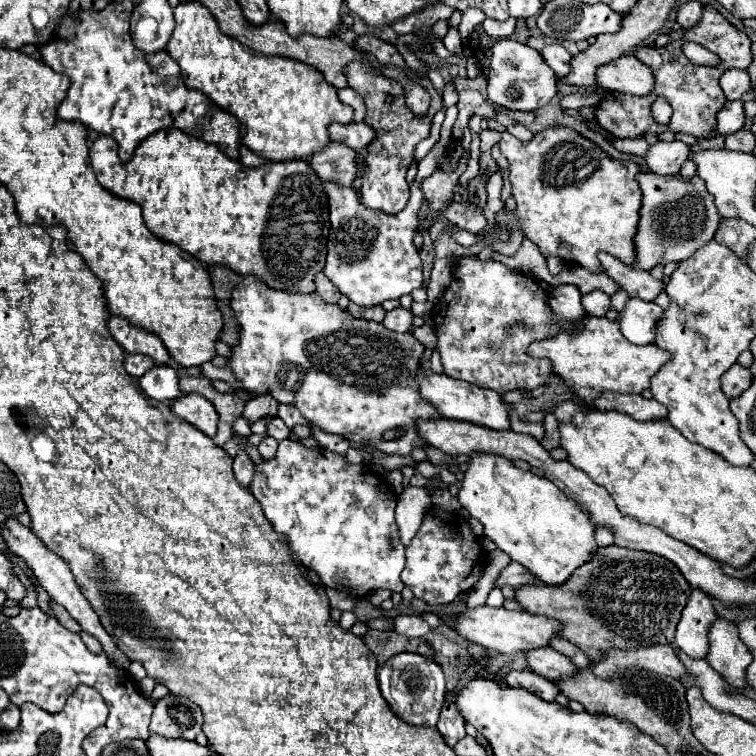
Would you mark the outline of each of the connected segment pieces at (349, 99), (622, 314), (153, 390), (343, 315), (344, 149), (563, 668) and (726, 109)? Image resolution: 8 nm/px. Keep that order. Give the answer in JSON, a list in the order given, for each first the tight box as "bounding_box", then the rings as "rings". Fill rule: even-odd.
[{"bounding_box":[337,87,365,121],"rings":[[[349,87],[339,89],[337,97],[339,97],[341,103],[345,103],[345,105],[349,105],[353,109],[355,121],[363,121],[363,117],[365,117],[365,103],[363,103],[363,99],[353,89],[349,89]]]},{"bounding_box":[619,299,663,345],"rings":[[[629,299],[625,309],[619,311],[619,329],[633,345],[649,345],[655,341],[655,329],[663,315],[663,309],[655,303]]]},{"bounding_box":[139,365,181,401],"rings":[[[161,365],[161,367],[153,367],[149,373],[145,373],[139,379],[143,391],[157,401],[175,401],[181,391],[179,391],[179,377],[177,371]]]},{"bounding_box":[229,277,441,455],"rings":[[[245,277],[243,283],[233,291],[233,299],[231,299],[231,309],[241,325],[241,343],[237,347],[233,347],[231,359],[229,359],[229,367],[235,373],[235,377],[245,385],[245,389],[251,395],[261,395],[261,393],[271,393],[279,403],[291,403],[295,407],[299,407],[299,411],[317,427],[321,427],[327,433],[337,433],[343,435],[347,441],[357,443],[357,445],[371,445],[379,451],[385,453],[397,453],[397,455],[409,455],[415,447],[425,447],[427,441],[423,437],[419,437],[417,433],[417,421],[421,419],[441,419],[441,415],[437,413],[437,409],[425,401],[417,389],[417,369],[421,367],[421,355],[425,351],[423,343],[419,343],[411,333],[395,333],[385,329],[385,325],[375,323],[375,321],[367,321],[367,319],[355,319],[351,317],[347,311],[339,309],[337,305],[325,303],[321,301],[321,297],[317,293],[311,295],[303,295],[303,293],[285,293],[285,291],[275,291],[265,287],[261,281],[257,281],[257,277]],[[395,427],[403,427],[403,435],[397,441],[385,441],[383,433],[387,429],[395,429]]]},{"bounding_box":[309,143,357,187],"rings":[[[329,143],[321,153],[313,153],[309,157],[309,165],[323,181],[337,181],[341,185],[353,187],[353,179],[357,173],[357,155],[353,149],[341,143]]]},{"bounding_box":[525,647,577,681],"rings":[[[541,647],[541,649],[533,649],[525,655],[527,659],[527,669],[547,677],[549,681],[557,681],[561,677],[569,677],[577,671],[577,667],[559,651],[555,651],[553,647]]]},{"bounding_box":[717,101,745,135],"rings":[[[725,101],[723,109],[717,113],[717,131],[721,135],[731,135],[739,131],[745,123],[743,101]]]}]

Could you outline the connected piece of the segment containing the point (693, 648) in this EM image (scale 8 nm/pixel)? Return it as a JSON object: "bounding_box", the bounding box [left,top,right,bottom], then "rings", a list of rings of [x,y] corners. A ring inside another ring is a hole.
{"bounding_box":[675,589,717,659],"rings":[[[693,589],[675,631],[675,645],[691,659],[705,659],[709,651],[707,633],[717,619],[709,595]]]}

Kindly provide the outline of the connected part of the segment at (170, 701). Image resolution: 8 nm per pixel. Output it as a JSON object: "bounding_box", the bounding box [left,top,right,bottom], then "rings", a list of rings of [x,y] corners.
{"bounding_box":[149,695,203,739],"rings":[[[167,695],[153,707],[149,731],[163,737],[195,739],[201,731],[203,715],[201,709],[185,697]]]}

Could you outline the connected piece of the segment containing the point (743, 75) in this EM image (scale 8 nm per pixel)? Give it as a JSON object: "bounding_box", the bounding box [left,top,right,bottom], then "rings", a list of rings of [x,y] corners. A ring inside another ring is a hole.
{"bounding_box":[721,69,751,99],"rings":[[[729,69],[721,77],[721,87],[723,87],[727,99],[741,99],[741,95],[751,89],[751,81],[749,81],[747,71]]]}

